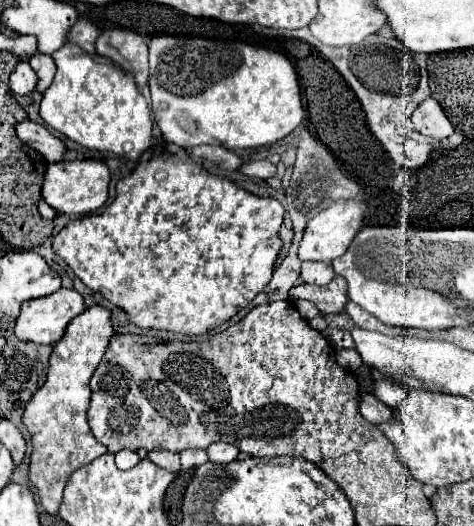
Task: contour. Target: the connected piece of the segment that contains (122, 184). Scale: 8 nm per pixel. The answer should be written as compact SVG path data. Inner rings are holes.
M164 143L164 145L152 145L148 151L144 151L140 161L138 161L138 165L136 165L136 169L116 183L116 197L106 207L104 213L100 213L100 215L86 215L86 217L70 221L54 237L52 247L54 247L54 253L60 255L68 263L68 267L76 273L76 277L86 287L90 287L92 291L100 293L104 299L108 299L116 307L124 309L132 325L144 327L144 329L162 329L162 331L172 331L172 333L182 333L182 335L206 335L212 329L216 329L222 323L226 323L228 319L232 319L240 309L250 305L250 301L272 279L274 263L276 263L276 259L280 255L280 249L282 249L282 239L278 235L278 229L282 225L282 217L284 217L284 207L274 197L256 197L256 195L248 193L246 189L234 185L228 179L222 179L222 177L216 177L216 175L208 175L208 171L202 169L200 165L196 165L186 155L186 151L182 147Z

